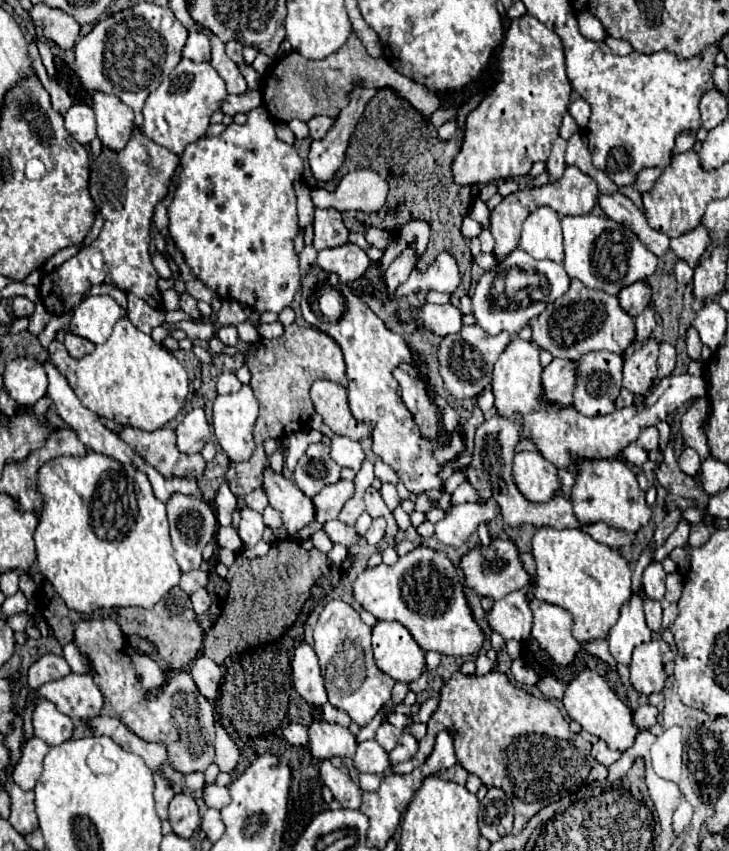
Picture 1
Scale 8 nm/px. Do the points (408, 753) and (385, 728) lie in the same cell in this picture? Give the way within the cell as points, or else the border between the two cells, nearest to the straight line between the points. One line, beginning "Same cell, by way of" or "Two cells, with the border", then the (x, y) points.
Two cells, with the border (389, 753), (392, 752), (394, 748), (396, 748), (397, 743), (400, 741), (400, 738), (402, 737), (403, 730)

